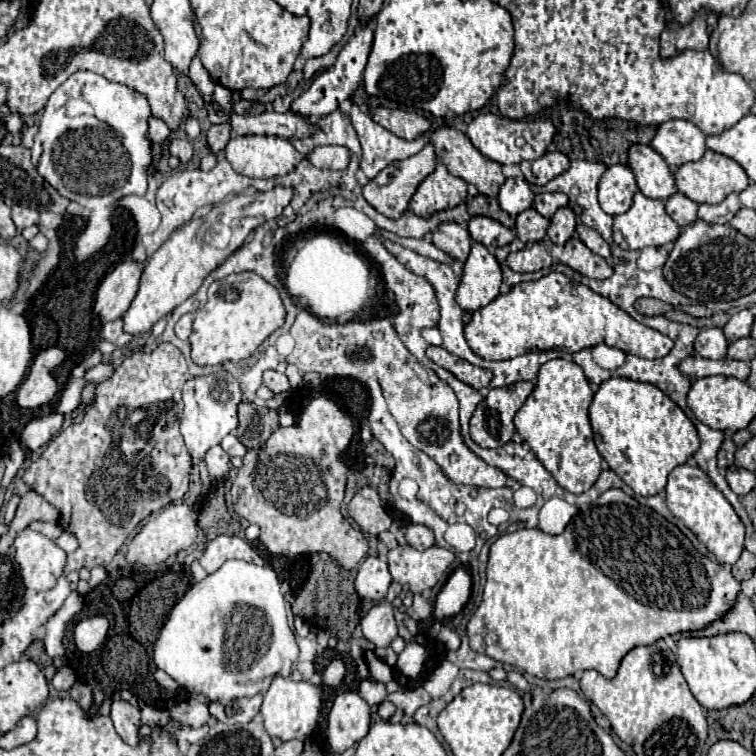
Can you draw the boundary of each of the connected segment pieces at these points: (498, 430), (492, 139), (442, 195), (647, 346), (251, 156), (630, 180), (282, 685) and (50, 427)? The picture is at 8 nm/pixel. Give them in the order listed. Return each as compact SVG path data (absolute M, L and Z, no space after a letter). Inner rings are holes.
M532 382L492 388L470 420L472 440L482 448L500 448L508 444L516 432L514 414L522 408L532 390Z
M480 114L476 116L468 128L466 134L470 142L490 160L498 164L520 164L522 160L536 160L546 154L548 146L552 144L556 136L556 126L552 118L522 118L522 120L510 120L496 114Z
M438 164L436 170L426 176L426 180L418 186L416 194L410 200L410 210L420 216L432 216L436 212L456 208L464 204L468 198L468 184L456 176L452 176L444 164Z
M550 272L536 282L524 282L514 286L508 294L500 294L494 302L472 314L472 322L464 332L472 352L484 360L510 360L526 352L554 348L580 352L598 344L656 360L666 356L674 346L668 336L636 322L608 298L602 298L588 286L578 284L560 272Z
M234 136L224 148L224 156L238 174L250 178L284 176L302 160L302 154L278 136Z
M616 164L604 172L598 184L598 202L606 214L618 216L630 210L636 192L638 186L636 186L634 172L628 166Z
M276 676L268 692L264 694L264 702L262 702L262 716L264 716L266 732L270 736L278 736L284 742L294 740L294 738L306 740L318 724L320 708L322 708L322 692L318 686L310 682L294 682L294 680Z
M52 412L44 418L36 418L30 424L24 426L22 434L20 434L20 442L28 452L36 452L38 448L42 448L44 444L50 442L50 438L62 428L64 422L64 414Z

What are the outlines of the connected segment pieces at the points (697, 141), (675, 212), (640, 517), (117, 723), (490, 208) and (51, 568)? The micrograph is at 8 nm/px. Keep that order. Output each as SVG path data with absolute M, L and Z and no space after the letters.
M670 120L658 128L652 140L652 148L660 152L672 168L678 168L704 156L706 136L688 120Z
M676 192L672 198L666 200L666 212L672 216L672 220L680 228L686 228L686 226L694 224L694 220L698 218L698 204L692 202L690 198L686 198L684 194Z
M610 488L610 490L602 492L602 506L604 506L602 508L602 520L606 520L606 536L614 536L614 538L610 538L610 542L614 542L614 544L610 544L610 546L600 544L600 570L580 556L580 552L576 550L576 540L574 540L572 534L550 536L550 534L542 532L540 528L532 528L532 530L522 528L522 530L516 530L512 534L500 536L490 546L490 558L488 558L488 568L486 568L488 580L486 580L486 586L484 586L482 604L478 606L478 610L474 612L474 616L468 622L468 638L470 638L470 648L472 650L484 652L498 662L522 668L530 676L536 676L536 678L560 680L560 678L574 676L576 672L584 672L584 670L592 668L592 670L598 670L608 680L612 680L616 676L618 664L622 662L622 656L626 656L626 652L634 650L636 646L650 646L650 644L654 644L654 642L658 642L660 638L666 638L666 636L674 636L674 634L680 634L680 632L702 630L702 628L710 626L714 620L720 620L722 612L726 612L726 608L730 608L730 604L734 604L734 600L738 600L740 582L734 580L734 576L730 572L730 566L716 564L708 556L700 554L694 548L694 544L672 522L662 518L658 512L654 512L648 506L642 506L638 500L634 500L632 496L624 494L618 488Z
M114 700L110 717L122 740L126 740L129 745L137 745L139 742L138 730L141 726L141 710L127 701Z
M482 194L476 196L476 198L472 198L472 200L468 202L468 212L470 212L470 216L488 216L488 218L492 218L492 220L498 220L498 222L504 224L506 228L514 230L514 218L500 208L500 204L498 204L496 198L482 196Z
M26 528L16 536L14 548L24 586L36 592L54 588L66 562L64 550L32 528Z

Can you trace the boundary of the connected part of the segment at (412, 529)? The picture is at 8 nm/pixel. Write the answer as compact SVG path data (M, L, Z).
M412 524L406 530L406 542L410 546L414 546L416 550L426 550L426 548L434 546L434 532L430 532L430 528L426 528L426 526Z

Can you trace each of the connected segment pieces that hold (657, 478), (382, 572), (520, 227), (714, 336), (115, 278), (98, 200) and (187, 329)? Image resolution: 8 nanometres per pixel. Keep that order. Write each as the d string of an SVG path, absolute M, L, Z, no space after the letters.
M610 378L598 388L590 404L590 422L594 430L594 442L602 458L636 494L642 496L654 496L664 492L668 474L676 466L686 464L688 458L694 456L700 448L700 438L694 424L662 390L652 384L634 382L628 378Z
M368 556L356 576L356 592L364 600L382 600L388 592L392 576L388 572L388 564L378 556Z
M534 208L524 210L516 218L516 234L518 234L520 242L524 242L524 244L542 242L548 226L550 226L550 220L546 220L542 214L534 212Z
M704 328L698 334L694 348L696 348L696 354L700 354L702 358L722 360L722 358L726 358L728 340L720 328Z
M124 260L120 262L98 286L94 300L94 314L102 322L120 318L132 304L138 282L142 276L142 262Z
M94 72L72 74L50 96L32 146L32 164L38 174L64 198L90 210L88 224L76 242L76 260L88 260L114 236L112 212L124 196L144 196L152 142L148 138L148 100L136 90L110 82Z
M184 314L178 322L176 322L176 336L180 340L188 340L190 332L192 332L192 320L194 320L194 314Z

